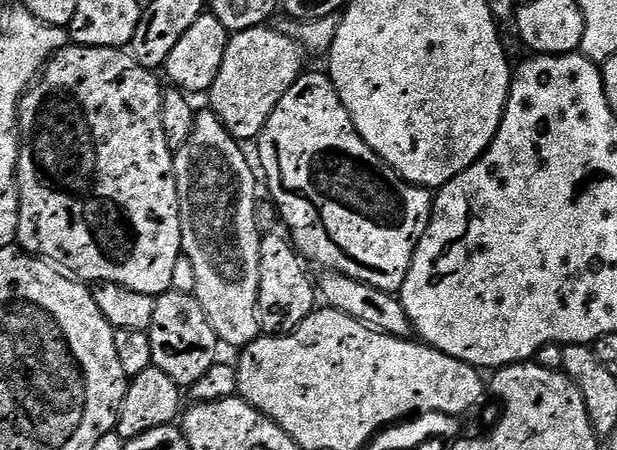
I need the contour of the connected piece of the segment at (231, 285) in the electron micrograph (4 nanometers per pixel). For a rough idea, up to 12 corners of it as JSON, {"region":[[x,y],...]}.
{"region":[[211,108],[174,152],[183,257],[225,347],[261,337],[256,178]]}

